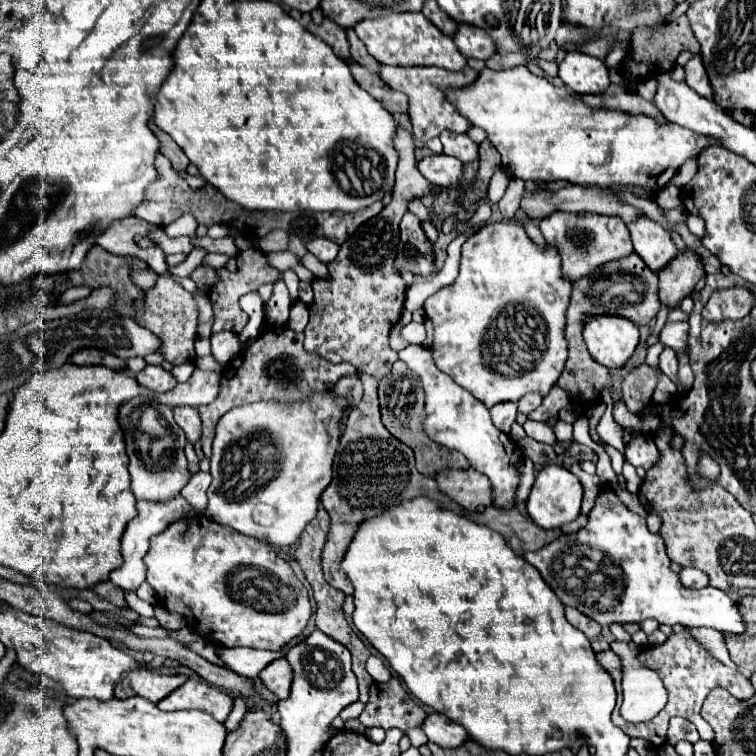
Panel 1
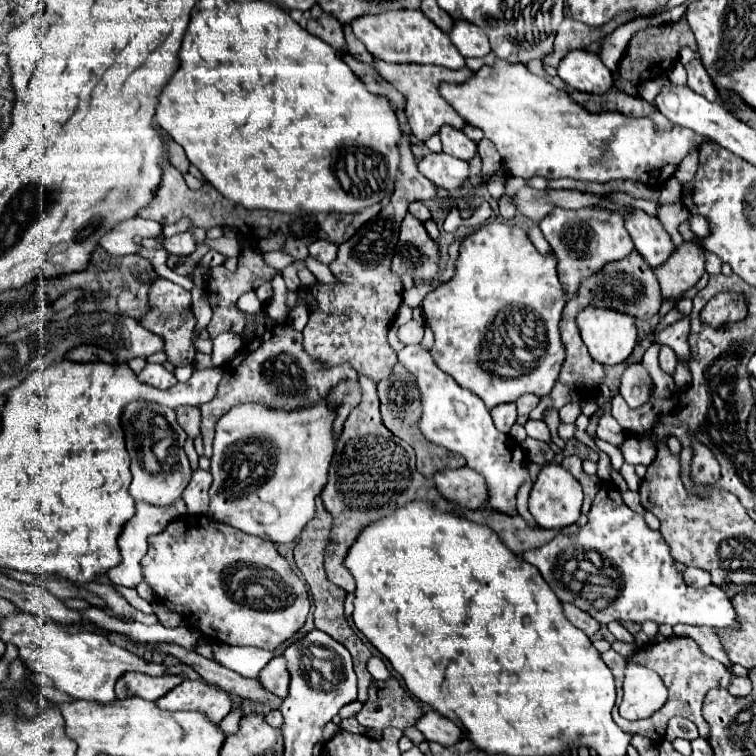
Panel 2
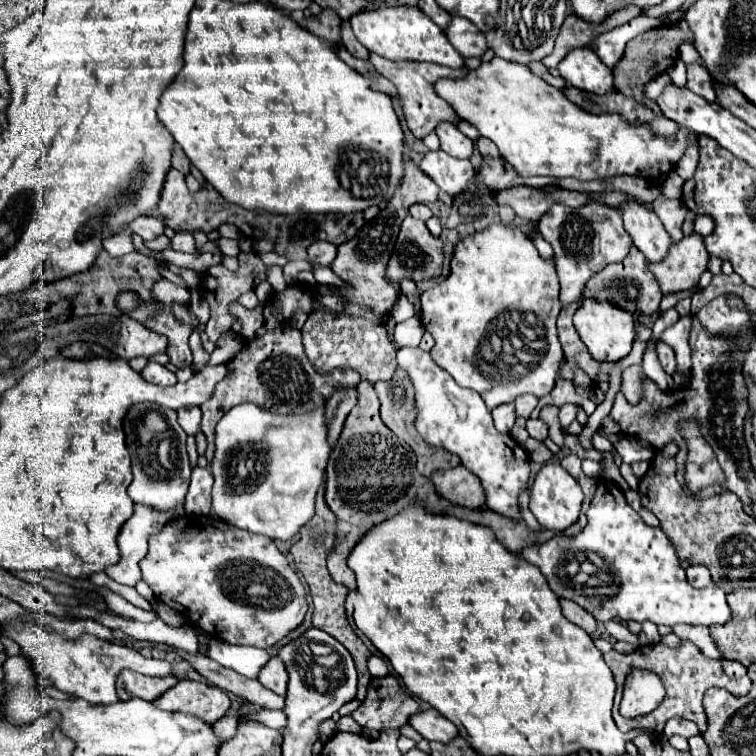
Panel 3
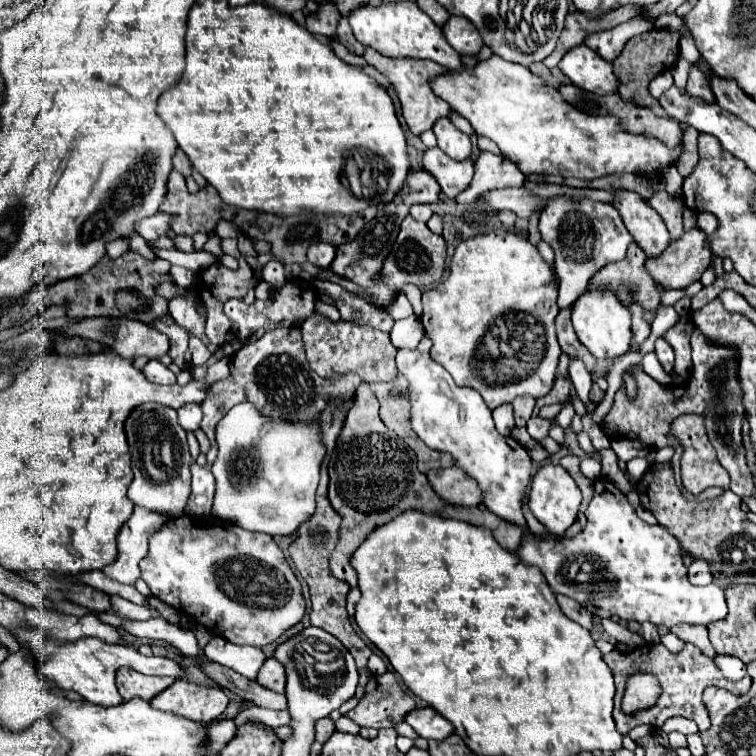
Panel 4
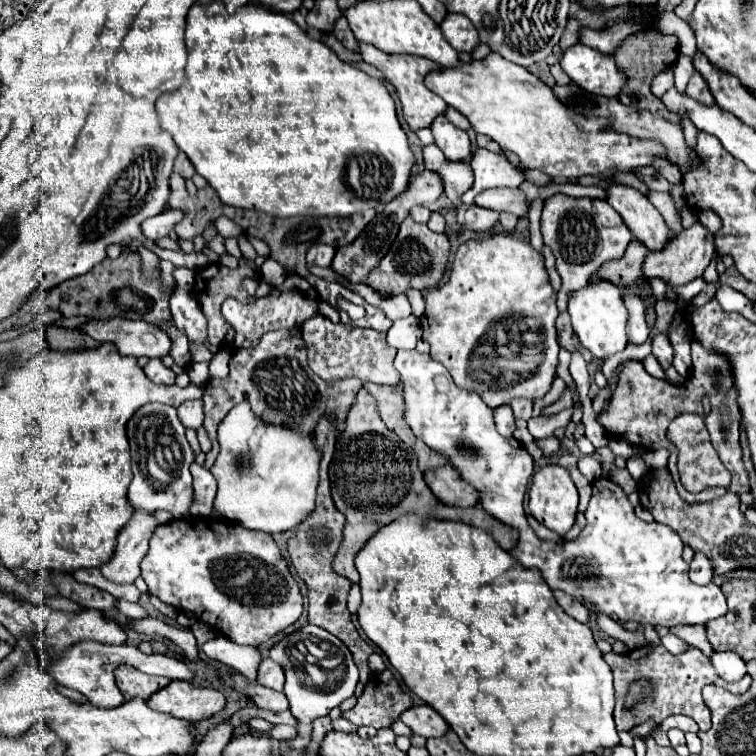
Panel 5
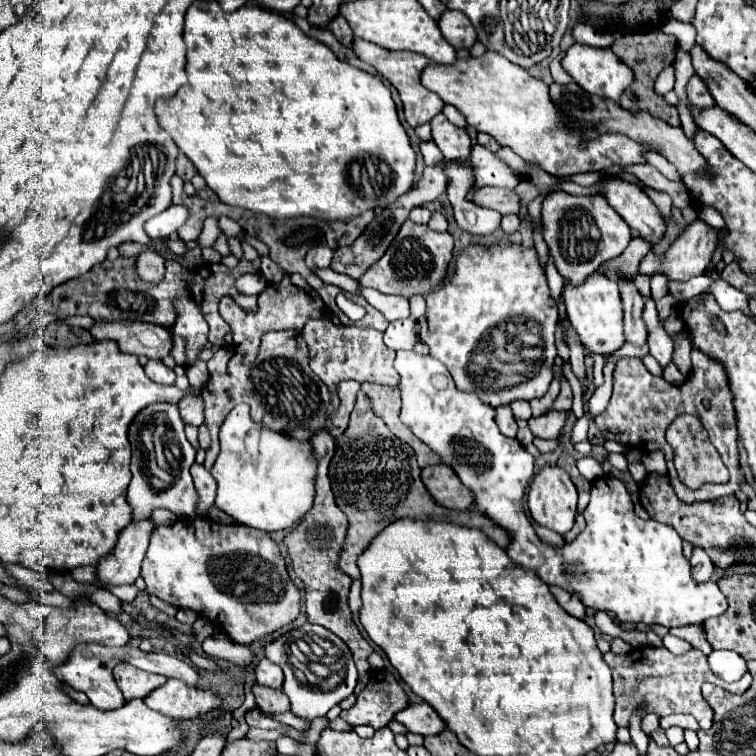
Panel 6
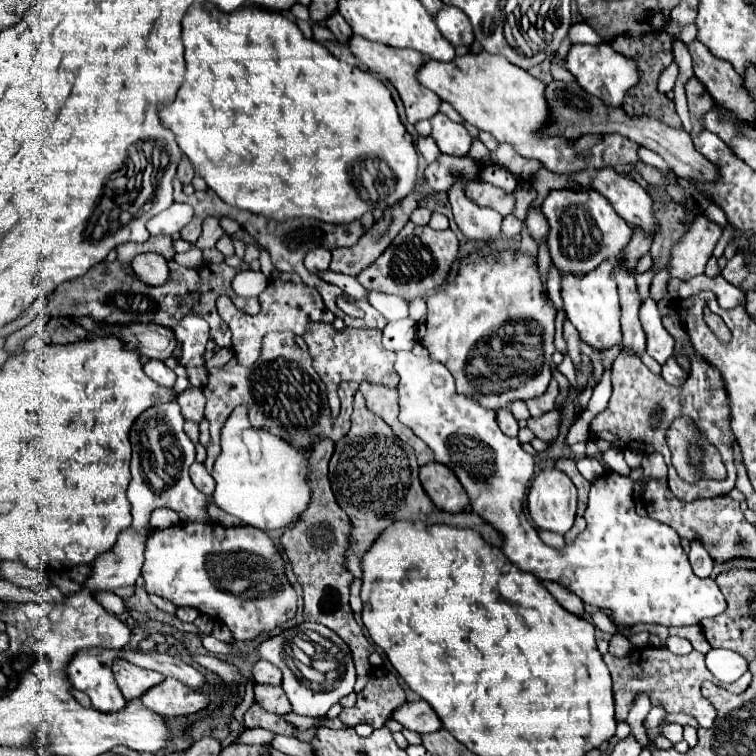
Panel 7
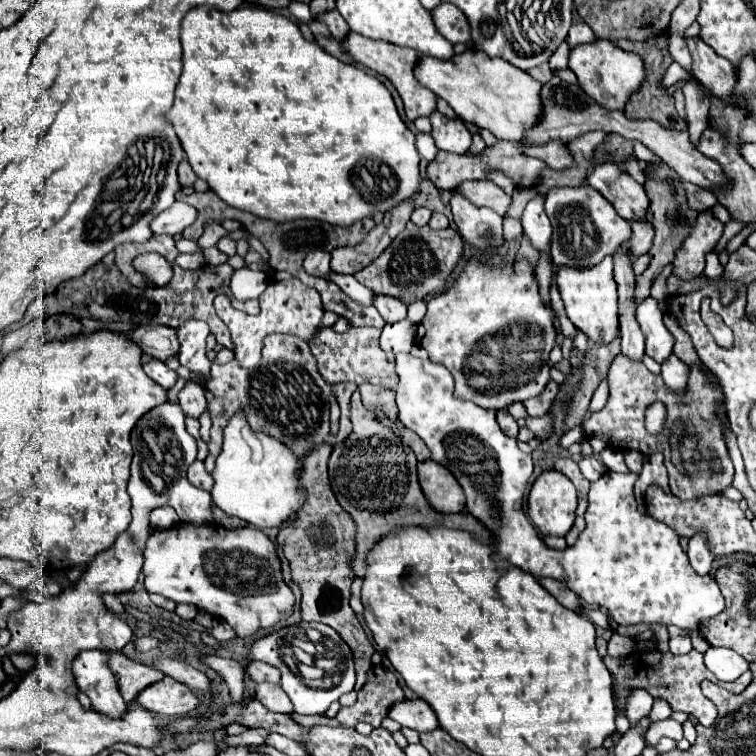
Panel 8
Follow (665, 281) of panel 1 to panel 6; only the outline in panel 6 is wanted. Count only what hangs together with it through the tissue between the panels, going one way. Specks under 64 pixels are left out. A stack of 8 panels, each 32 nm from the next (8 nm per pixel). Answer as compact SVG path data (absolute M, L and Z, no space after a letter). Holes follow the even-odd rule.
M696 218L682 232L682 236L670 246L670 250L666 252L666 256L654 256L652 252L648 252L642 258L642 262L638 266L638 272L640 274L658 274L658 272L664 272L664 274L668 274L670 280L680 280L680 282L686 282L692 276L704 274L706 266L712 260L712 252L714 252L716 244L718 244L718 234L720 234L720 230L714 230L712 226L706 226L706 222L700 222L700 218Z

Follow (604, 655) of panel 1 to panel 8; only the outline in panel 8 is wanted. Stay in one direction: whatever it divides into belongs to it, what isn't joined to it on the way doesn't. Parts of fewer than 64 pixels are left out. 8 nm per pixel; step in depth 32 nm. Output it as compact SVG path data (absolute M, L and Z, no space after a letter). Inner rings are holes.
M652 650L652 652L634 652L630 654L628 658L610 658L610 656L604 656L604 662L608 666L608 670L612 672L612 676L616 678L616 688L620 692L620 706L624 708L626 704L626 696L630 690L634 688L644 688L648 690L654 698L656 696L662 696L670 702L672 710L682 710L686 714L694 714L702 726L712 726L714 724L714 718L716 718L716 708L714 704L702 694L700 690L700 682L702 680L710 680L715 684L721 685L723 688L730 688L730 690L736 690L736 694L740 694L752 680L752 672L746 670L738 680L734 682L722 682L706 668L704 664L704 658L700 652L696 650L690 650L688 654L684 656L674 656L674 654L662 654L658 650Z

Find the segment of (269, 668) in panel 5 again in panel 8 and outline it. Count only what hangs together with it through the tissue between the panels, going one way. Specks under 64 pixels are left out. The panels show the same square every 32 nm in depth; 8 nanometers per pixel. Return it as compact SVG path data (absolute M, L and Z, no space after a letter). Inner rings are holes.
M250 662L246 666L246 676L254 682L274 682L278 684L280 682L280 670L266 664L266 662Z

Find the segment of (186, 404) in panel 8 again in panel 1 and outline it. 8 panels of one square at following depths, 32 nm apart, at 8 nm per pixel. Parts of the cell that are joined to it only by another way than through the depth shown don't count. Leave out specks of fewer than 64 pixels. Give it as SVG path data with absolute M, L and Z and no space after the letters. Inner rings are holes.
M178 406L178 408L174 408L174 418L176 418L178 426L186 432L186 438L194 444L194 442L200 438L200 434L202 434L198 408L192 408L192 406Z

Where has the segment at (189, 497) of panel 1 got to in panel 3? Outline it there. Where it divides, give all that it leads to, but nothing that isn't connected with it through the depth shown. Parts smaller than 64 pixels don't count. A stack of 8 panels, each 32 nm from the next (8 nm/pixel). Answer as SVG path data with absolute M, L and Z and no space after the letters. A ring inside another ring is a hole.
M194 466L192 468L192 482L190 490L186 494L186 514L192 516L208 516L210 514L210 502L212 502L212 486L214 478L208 468Z

